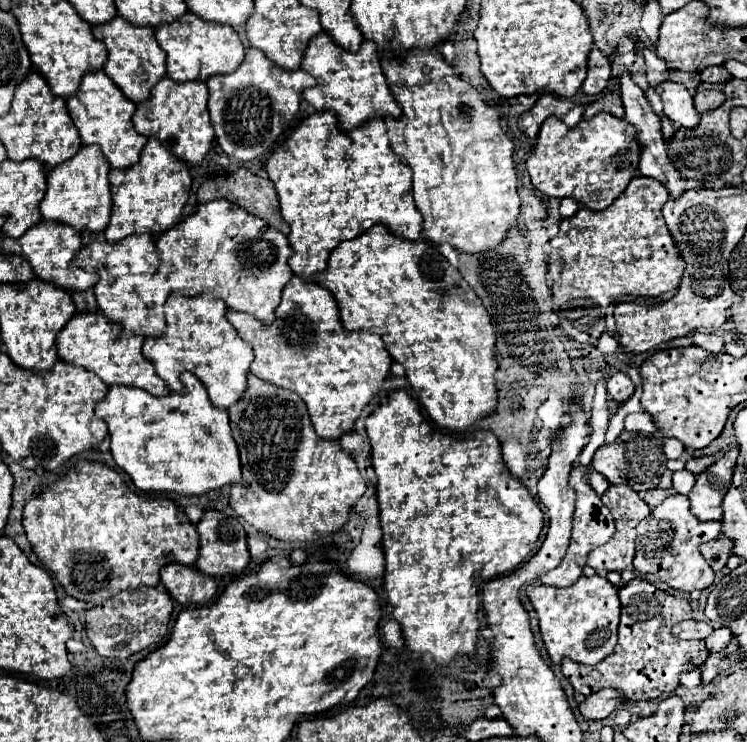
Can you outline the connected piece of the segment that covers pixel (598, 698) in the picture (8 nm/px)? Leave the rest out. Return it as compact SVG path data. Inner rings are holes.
M605 688L585 698L579 704L579 710L585 716L585 720L601 720L601 718L607 718L611 712L615 712L623 702L625 698L619 694L619 690Z

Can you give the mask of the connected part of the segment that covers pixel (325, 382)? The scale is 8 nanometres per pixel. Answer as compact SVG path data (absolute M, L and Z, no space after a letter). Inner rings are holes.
M291 278L291 282L283 288L281 304L277 306L277 318L273 324L265 326L259 320L255 320L249 314L243 312L227 312L227 320L235 326L239 336L253 348L255 360L251 364L251 372L269 382L277 388L287 388L301 396L301 400L307 404L311 422L317 430L317 436L323 440L337 440L339 436L347 434L357 418L361 416L363 408L375 398L383 382L387 380L389 368L393 364L393 358L383 348L383 340L369 332L345 332L343 324L339 322L339 308L331 292L327 292L323 286L313 282L303 282L299 278Z

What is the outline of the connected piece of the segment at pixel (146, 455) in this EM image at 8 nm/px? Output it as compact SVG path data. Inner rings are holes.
M183 372L181 380L185 384L183 394L171 392L165 398L155 398L139 388L129 386L111 386L105 400L97 406L97 414L107 422L111 436L111 454L117 466L129 474L133 484L143 492L163 492L163 494L181 494L197 496L211 490L219 490L225 484L242 482L242 468L239 464L237 444L231 436L229 416L225 410L213 408L207 390L199 378L191 372Z

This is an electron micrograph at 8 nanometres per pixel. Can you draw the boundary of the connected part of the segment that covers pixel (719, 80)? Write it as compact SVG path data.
M707 66L701 74L701 80L709 84L727 84L731 80L731 74L723 66Z

